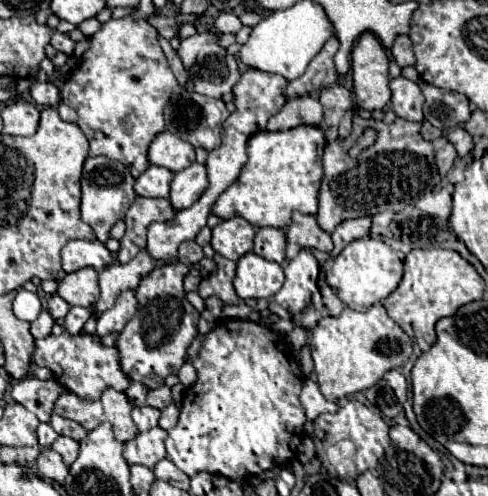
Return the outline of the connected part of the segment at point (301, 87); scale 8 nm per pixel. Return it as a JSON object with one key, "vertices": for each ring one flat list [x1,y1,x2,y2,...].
{"vertices":[[331,37,323,49,313,57,313,61,307,65,307,71,297,77,295,81,289,81,285,87,285,97,299,97,299,95,309,95,309,91,321,91,325,87,331,87,337,83,335,67,333,67,333,55,339,49,337,37]]}

